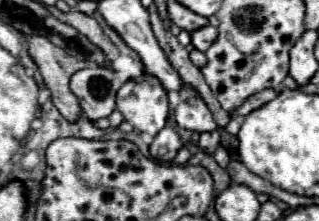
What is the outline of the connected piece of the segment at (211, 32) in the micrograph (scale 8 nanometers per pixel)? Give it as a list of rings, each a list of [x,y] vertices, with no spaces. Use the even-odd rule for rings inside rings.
[[[206,25],[192,33],[192,43],[198,51],[206,51],[216,41],[216,37],[218,37],[218,29],[212,25]]]

